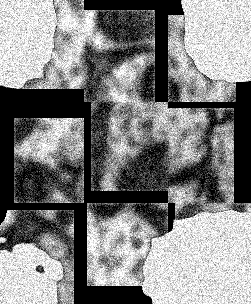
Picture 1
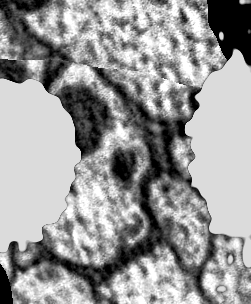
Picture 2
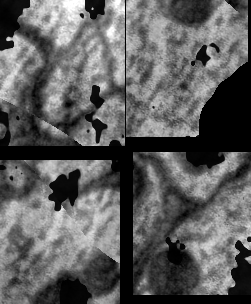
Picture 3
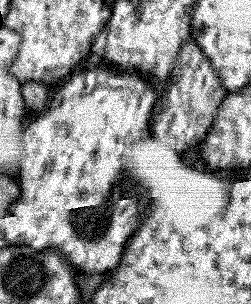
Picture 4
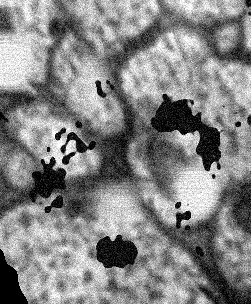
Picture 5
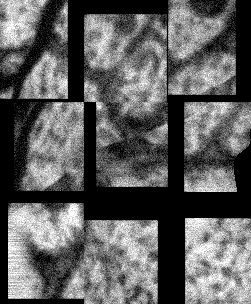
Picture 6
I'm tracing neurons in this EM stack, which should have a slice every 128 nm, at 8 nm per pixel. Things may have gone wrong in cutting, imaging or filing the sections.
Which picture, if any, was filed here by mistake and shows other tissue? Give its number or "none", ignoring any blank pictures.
none

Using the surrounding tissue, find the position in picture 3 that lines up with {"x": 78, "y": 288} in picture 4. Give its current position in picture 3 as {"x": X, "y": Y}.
{"x": 167, "y": 207}

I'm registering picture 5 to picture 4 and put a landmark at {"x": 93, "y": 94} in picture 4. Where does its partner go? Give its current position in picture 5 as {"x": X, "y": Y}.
{"x": 172, "y": 52}

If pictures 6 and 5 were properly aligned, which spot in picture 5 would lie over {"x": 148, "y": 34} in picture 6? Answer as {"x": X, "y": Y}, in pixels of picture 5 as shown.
{"x": 72, "y": 32}

